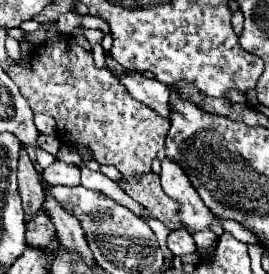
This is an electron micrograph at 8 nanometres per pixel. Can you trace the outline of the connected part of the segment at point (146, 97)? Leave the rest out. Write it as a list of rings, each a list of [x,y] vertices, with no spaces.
[[[136,71],[120,77],[120,81],[134,99],[144,103],[152,111],[156,111],[160,117],[164,117],[164,119],[170,117],[170,111],[172,111],[170,109],[170,91],[164,83],[160,83],[156,79],[148,79]]]

